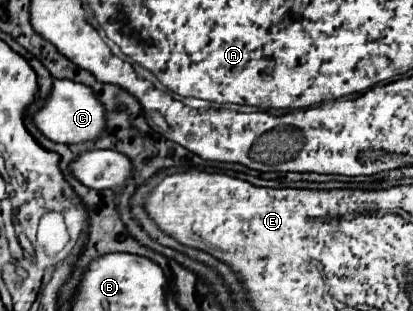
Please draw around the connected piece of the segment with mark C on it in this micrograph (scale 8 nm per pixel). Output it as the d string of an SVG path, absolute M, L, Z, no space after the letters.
M54 80L48 100L40 110L32 114L32 122L52 142L80 144L80 142L96 140L98 134L104 130L106 118L104 118L104 106L96 100L92 88L72 80Z

